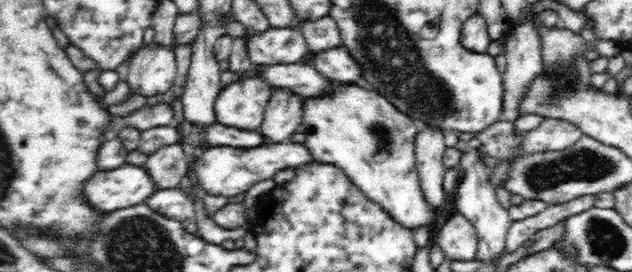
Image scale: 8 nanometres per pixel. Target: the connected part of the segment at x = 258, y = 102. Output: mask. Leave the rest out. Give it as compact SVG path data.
M263 76L226 85L215 100L217 122L234 128L260 130L272 94L273 88Z

